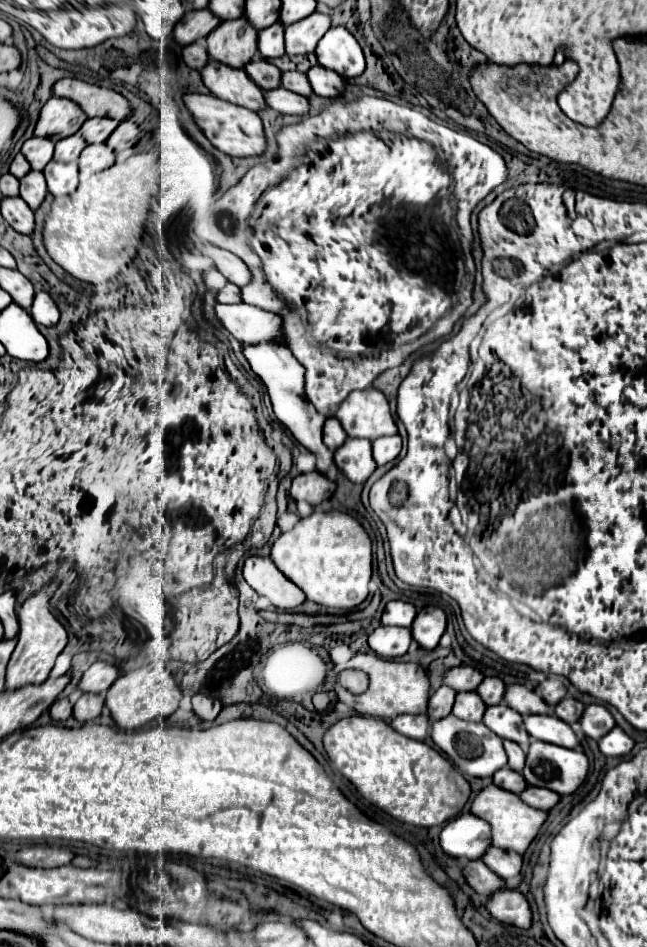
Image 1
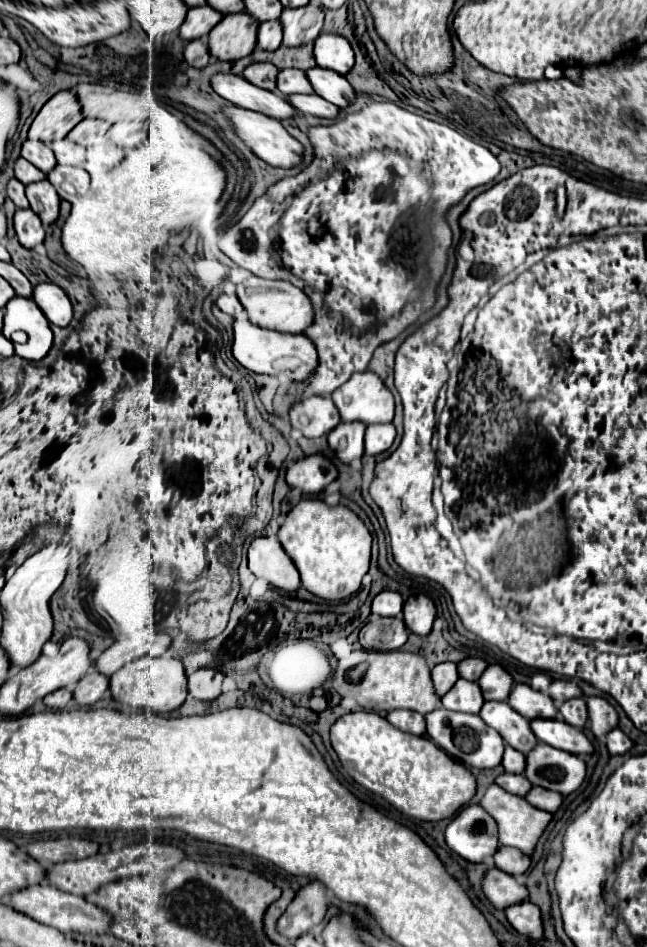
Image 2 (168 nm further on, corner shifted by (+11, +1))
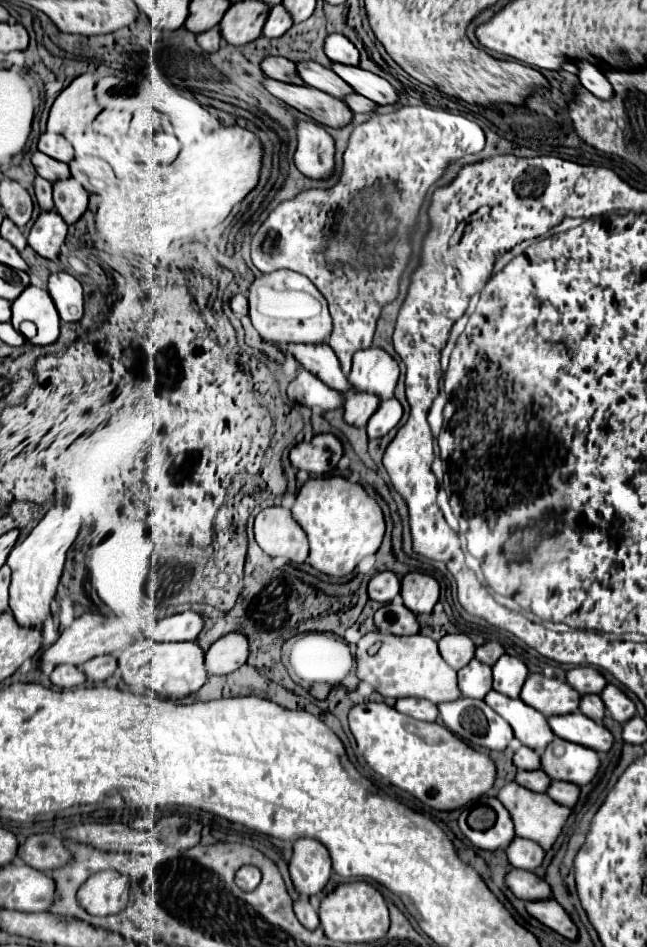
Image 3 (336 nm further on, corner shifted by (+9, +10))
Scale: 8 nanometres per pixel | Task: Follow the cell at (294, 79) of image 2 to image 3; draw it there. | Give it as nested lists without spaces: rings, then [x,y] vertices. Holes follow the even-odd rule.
[[[303,61],[303,63],[297,63],[297,71],[301,75],[301,79],[309,85],[309,87],[315,87],[315,89],[321,89],[333,97],[347,97],[353,91],[351,85],[347,85],[347,81],[343,81],[337,73],[333,73],[333,69],[329,67],[323,67],[315,61]]]

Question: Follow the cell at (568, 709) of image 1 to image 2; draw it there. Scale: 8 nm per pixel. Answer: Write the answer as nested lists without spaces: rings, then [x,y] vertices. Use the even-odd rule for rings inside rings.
[[[571,698],[567,702],[563,702],[559,706],[559,716],[571,724],[571,726],[577,726],[577,728],[583,728],[585,726],[585,718],[587,718],[587,706],[585,706],[585,698]]]

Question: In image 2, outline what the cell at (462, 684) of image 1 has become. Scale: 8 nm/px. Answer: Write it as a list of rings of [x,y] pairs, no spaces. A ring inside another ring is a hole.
[[[465,658],[457,664],[457,674],[459,678],[465,680],[479,680],[479,676],[483,674],[483,670],[487,668],[487,662],[481,658]]]

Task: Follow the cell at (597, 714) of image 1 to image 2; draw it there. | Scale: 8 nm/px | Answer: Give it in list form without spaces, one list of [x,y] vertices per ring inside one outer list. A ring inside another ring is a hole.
[[[599,696],[587,698],[587,728],[593,732],[593,736],[601,738],[613,728],[617,728],[617,712],[615,708]]]

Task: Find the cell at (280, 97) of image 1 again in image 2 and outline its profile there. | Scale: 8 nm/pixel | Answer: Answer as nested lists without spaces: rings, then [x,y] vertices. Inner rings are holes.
[[[291,94],[291,96],[285,96],[285,100],[295,108],[299,110],[301,114],[313,114],[313,116],[319,116],[319,118],[335,118],[339,114],[339,108],[337,106],[331,106],[329,102],[323,102],[323,98],[315,96],[315,94]]]

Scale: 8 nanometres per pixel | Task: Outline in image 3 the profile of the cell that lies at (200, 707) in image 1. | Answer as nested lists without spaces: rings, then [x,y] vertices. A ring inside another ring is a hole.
[[[241,631],[223,635],[205,653],[205,669],[209,675],[229,675],[239,669],[249,655],[249,639]]]

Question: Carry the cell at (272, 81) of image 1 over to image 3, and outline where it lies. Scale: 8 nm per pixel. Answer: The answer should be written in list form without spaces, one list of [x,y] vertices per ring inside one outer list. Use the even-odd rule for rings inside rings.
[[[267,57],[261,67],[263,67],[263,73],[271,79],[277,79],[283,83],[293,83],[293,85],[303,83],[303,79],[297,73],[297,65],[285,57]]]

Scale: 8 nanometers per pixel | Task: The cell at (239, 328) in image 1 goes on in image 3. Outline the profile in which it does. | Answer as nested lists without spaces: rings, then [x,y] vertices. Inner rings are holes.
[[[279,345],[287,351],[287,355],[293,355],[301,367],[315,373],[327,387],[339,391],[343,397],[347,397],[353,391],[353,385],[349,385],[349,379],[341,371],[341,363],[335,355],[335,351],[329,345]]]

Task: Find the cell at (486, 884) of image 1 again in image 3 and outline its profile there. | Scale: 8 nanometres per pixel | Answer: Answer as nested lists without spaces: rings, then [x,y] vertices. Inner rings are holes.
[[[513,869],[507,875],[505,881],[511,887],[511,891],[519,899],[523,899],[523,901],[543,901],[543,899],[551,899],[551,887],[549,887],[549,883],[543,881],[543,879],[539,879],[531,871]]]

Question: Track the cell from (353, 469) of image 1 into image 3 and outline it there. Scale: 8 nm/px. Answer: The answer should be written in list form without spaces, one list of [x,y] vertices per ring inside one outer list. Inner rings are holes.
[[[351,393],[345,399],[345,421],[355,425],[355,427],[363,427],[367,425],[369,417],[377,411],[381,399],[373,393]]]

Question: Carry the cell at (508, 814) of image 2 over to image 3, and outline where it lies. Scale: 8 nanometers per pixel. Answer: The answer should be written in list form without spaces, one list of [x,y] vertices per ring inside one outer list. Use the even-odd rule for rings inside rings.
[[[509,783],[505,785],[497,799],[505,805],[505,809],[511,813],[513,817],[513,823],[515,823],[515,833],[517,837],[525,837],[525,839],[531,839],[535,843],[539,843],[545,851],[549,851],[553,847],[553,843],[557,841],[557,837],[561,835],[563,827],[565,827],[565,821],[569,819],[571,815],[571,809],[565,807],[565,805],[559,805],[555,803],[549,795],[543,795],[543,793],[535,793],[535,791],[529,791],[517,783]]]

